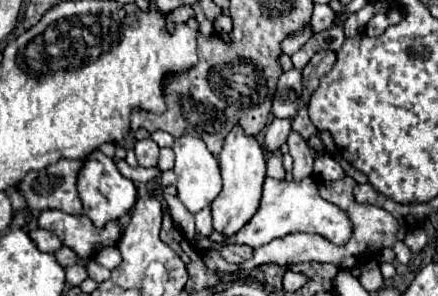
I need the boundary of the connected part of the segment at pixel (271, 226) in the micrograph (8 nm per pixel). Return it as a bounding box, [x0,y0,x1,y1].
[209,177,351,249]

